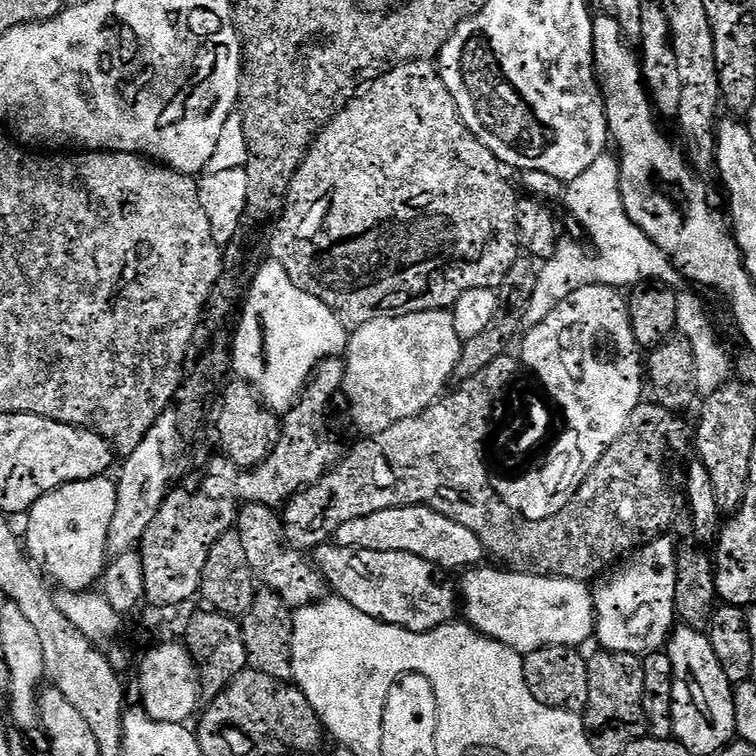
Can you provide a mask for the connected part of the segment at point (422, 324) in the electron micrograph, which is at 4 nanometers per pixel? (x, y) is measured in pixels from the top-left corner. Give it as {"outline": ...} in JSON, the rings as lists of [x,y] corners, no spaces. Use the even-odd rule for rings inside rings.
{"outline":[[[444,310],[411,312],[405,316],[374,318],[374,322],[357,324],[351,329],[348,347],[342,353],[344,382],[342,396],[348,399],[348,416],[364,438],[390,430],[394,422],[414,418],[435,404],[443,391],[442,384],[452,376],[460,359],[462,341],[454,333],[449,313]]]}

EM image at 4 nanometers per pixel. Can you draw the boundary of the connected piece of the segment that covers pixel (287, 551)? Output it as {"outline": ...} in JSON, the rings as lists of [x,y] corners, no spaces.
{"outline":[[[243,505],[235,515],[234,531],[240,538],[255,581],[267,591],[276,593],[289,608],[302,608],[325,597],[323,576],[302,558],[303,553],[299,549],[284,543],[283,519],[271,505]]]}

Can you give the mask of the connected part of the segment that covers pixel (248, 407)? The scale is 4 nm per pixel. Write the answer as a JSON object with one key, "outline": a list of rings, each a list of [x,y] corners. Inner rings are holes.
{"outline":[[[234,380],[231,381],[231,383],[232,384],[223,392],[218,406],[218,412],[216,414],[215,411],[214,414],[214,420],[216,416],[216,434],[220,444],[219,451],[221,455],[227,457],[238,470],[248,471],[264,462],[273,452],[274,447],[276,447],[280,441],[281,421],[275,413],[269,412],[269,410],[264,407],[257,393],[245,384],[245,382]]]}

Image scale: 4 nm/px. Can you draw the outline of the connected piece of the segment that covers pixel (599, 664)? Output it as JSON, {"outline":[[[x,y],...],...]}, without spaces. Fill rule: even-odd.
{"outline":[[[596,650],[588,661],[588,697],[582,713],[584,729],[604,743],[612,754],[619,754],[627,744],[641,735],[645,723],[642,710],[642,686],[644,676],[642,664],[635,656],[623,656],[607,650]]]}

